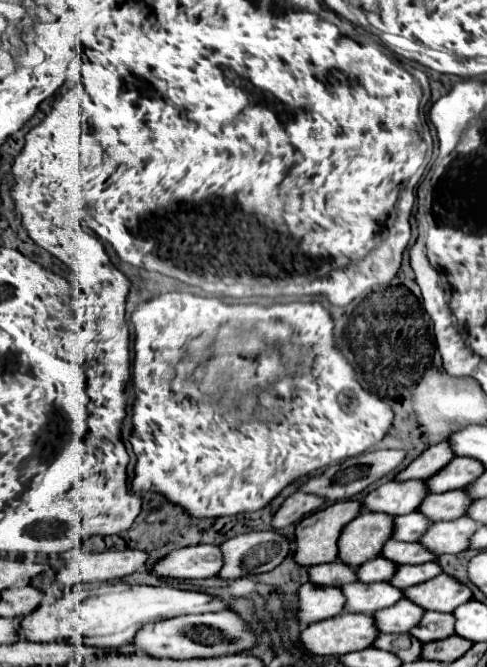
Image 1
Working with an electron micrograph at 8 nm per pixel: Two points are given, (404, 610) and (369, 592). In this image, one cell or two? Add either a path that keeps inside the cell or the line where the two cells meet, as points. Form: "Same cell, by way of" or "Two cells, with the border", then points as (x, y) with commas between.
Two cells, with the border (373, 615), (375, 613), (381, 612), (381, 609), (389, 608), (391, 607), (391, 605), (396, 605), (399, 601), (405, 600), (406, 598)

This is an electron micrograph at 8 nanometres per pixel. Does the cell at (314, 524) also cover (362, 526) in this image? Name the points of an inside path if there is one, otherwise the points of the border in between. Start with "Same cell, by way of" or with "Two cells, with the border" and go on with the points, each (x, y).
Two cells, with the border (338, 560), (341, 533), (344, 532), (344, 528), (349, 523), (353, 522), (353, 519), (356, 519), (358, 516), (361, 516), (361, 513), (365, 511)

